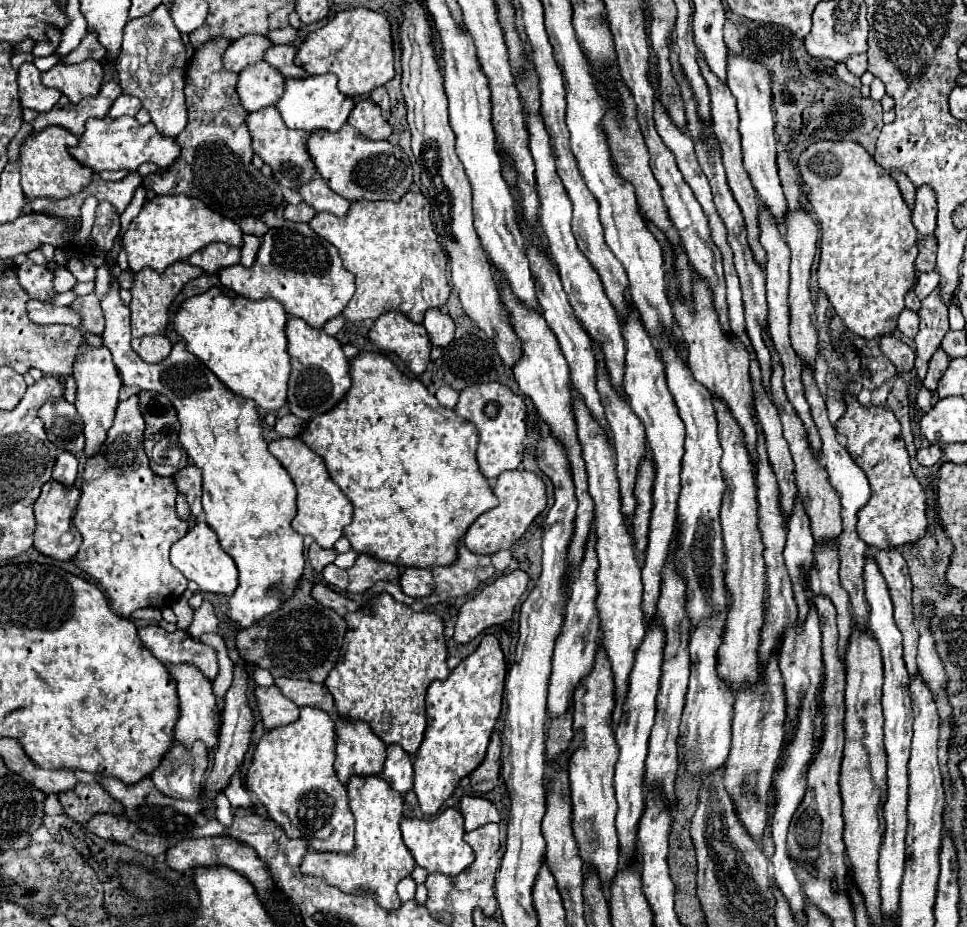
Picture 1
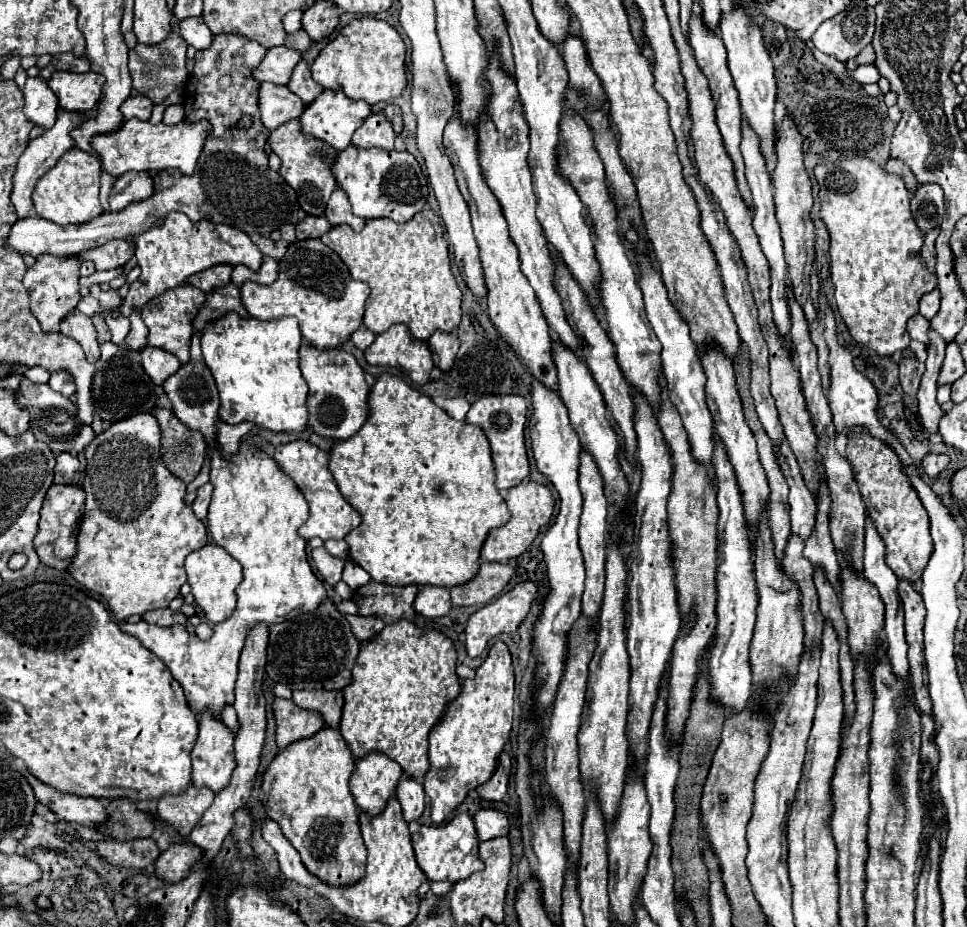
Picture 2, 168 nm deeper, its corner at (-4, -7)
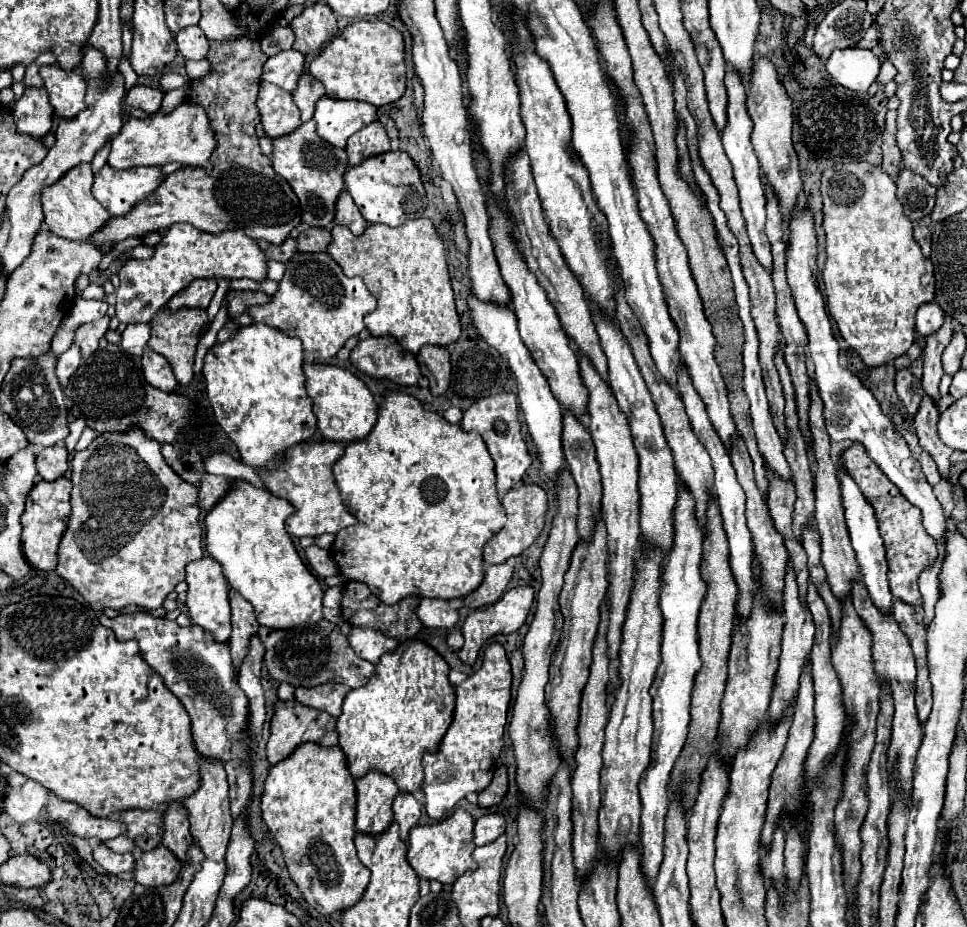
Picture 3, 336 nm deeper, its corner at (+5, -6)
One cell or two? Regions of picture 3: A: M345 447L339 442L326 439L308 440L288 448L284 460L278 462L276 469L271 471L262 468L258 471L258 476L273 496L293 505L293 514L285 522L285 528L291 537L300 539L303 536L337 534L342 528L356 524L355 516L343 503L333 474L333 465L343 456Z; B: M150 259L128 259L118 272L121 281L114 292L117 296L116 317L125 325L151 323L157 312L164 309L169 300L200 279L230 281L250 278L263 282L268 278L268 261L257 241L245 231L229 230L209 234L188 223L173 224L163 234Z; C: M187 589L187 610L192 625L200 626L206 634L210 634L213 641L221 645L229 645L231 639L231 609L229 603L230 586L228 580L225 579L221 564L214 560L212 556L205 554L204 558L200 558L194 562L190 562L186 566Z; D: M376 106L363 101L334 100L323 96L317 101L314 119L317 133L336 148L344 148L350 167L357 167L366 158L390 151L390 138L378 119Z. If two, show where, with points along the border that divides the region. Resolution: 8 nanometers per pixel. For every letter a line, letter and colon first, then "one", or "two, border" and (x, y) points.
A: one
B: one
C: one
D: two, border (376, 121), (356, 131), (347, 140), (347, 145), (344, 148)

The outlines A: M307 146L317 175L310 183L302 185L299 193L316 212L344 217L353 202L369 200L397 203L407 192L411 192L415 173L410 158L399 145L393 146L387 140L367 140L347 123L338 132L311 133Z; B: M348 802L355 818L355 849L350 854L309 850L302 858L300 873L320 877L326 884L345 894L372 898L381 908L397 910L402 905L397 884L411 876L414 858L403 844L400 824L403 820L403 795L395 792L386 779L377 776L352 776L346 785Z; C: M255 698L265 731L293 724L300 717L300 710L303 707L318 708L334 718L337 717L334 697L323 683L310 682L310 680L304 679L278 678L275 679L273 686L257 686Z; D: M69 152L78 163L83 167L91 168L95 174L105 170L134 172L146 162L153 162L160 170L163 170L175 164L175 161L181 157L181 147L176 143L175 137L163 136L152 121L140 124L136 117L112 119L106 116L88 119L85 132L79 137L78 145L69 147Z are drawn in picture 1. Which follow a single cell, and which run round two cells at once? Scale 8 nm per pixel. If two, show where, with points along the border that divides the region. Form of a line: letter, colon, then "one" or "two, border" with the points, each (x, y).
A: two, border (317, 175), (331, 189), (345, 197), (350, 203)
B: one
C: two, border (276, 685), (288, 697), (300, 709)
D: one

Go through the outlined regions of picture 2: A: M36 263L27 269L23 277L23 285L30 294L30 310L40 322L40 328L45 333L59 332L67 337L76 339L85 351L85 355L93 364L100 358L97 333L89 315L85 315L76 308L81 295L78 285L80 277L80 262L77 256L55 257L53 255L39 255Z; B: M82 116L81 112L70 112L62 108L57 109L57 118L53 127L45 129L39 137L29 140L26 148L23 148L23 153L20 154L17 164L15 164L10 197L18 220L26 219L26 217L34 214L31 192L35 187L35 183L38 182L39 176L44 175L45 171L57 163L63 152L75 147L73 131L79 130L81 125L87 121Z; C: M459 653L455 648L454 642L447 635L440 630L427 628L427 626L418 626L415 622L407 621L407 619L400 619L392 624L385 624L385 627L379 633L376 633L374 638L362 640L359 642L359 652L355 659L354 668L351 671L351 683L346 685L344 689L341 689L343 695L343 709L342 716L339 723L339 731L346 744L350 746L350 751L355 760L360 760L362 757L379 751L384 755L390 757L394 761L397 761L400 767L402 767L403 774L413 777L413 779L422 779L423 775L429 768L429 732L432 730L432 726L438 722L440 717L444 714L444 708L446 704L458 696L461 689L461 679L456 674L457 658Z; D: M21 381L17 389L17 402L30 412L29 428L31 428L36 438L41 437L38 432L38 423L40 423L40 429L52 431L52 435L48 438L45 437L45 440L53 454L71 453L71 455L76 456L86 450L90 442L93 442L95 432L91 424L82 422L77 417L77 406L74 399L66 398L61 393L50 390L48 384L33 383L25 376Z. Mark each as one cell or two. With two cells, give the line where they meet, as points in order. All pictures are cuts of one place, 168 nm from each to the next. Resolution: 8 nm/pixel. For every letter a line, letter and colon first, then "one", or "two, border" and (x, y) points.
A: two, border (75, 308), (58, 324), (59, 331)
B: one
C: one
D: one

